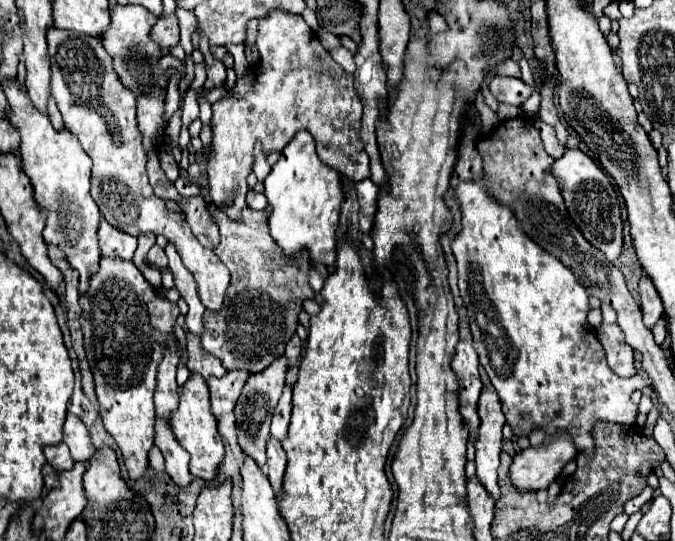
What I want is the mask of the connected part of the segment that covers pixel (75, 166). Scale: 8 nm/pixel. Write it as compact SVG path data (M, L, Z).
M4 82L4 94L10 104L10 122L18 128L22 136L20 154L24 172L32 182L34 198L40 206L48 210L48 220L44 228L46 244L58 246L68 262L80 272L80 294L86 296L88 280L98 270L100 248L98 248L98 224L100 210L90 196L90 168L92 160L82 150L80 142L68 130L56 132L50 120L32 106L24 88L14 82Z

